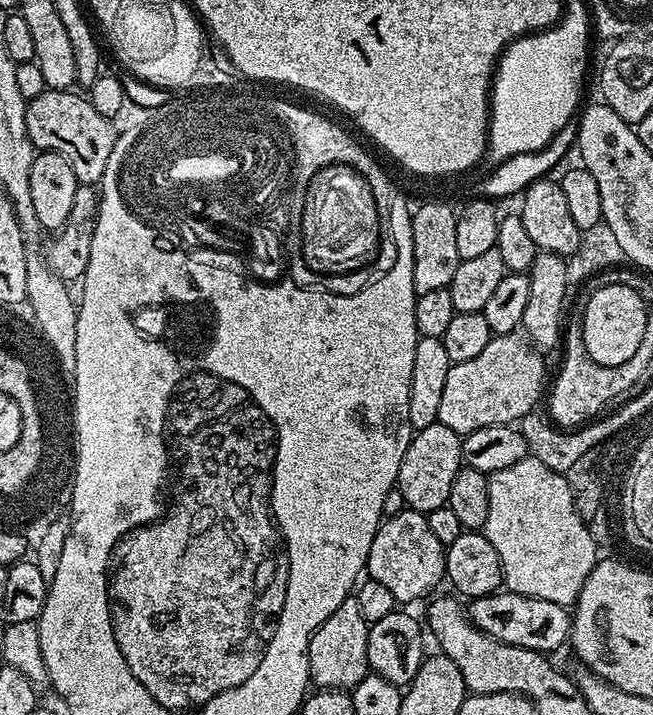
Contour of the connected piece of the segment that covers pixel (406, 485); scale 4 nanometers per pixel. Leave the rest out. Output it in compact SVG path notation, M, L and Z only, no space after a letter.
M439 422L419 429L413 435L410 446L402 458L402 466L398 470L396 479L407 507L427 514L447 505L450 486L454 486L454 478L462 467L461 439L458 433L450 430L450 426Z

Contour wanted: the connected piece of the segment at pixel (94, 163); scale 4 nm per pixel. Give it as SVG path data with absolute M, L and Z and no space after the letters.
M45 89L38 97L27 101L27 136L37 151L62 154L62 158L74 166L74 174L80 184L96 186L103 180L106 166L112 161L118 132L109 117L99 114L85 95L75 92L71 89Z

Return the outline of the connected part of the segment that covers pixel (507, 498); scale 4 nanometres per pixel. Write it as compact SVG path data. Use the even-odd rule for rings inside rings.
M529 454L514 462L514 466L506 466L506 470L487 473L487 477L490 510L482 531L490 546L494 546L498 552L498 562L502 562L503 587L526 598L542 598L542 602L558 602L565 606L575 605L584 579L592 573L592 567L597 562L598 547L586 521L576 512L567 475L555 472Z

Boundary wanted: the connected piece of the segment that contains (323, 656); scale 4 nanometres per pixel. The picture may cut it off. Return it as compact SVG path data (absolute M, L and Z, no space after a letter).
M355 595L347 596L342 606L338 606L338 610L334 610L334 614L330 614L330 618L322 622L322 626L318 626L308 643L308 675L317 689L351 690L358 682L362 682L364 676L369 675L366 654L369 627L362 618L362 610Z

